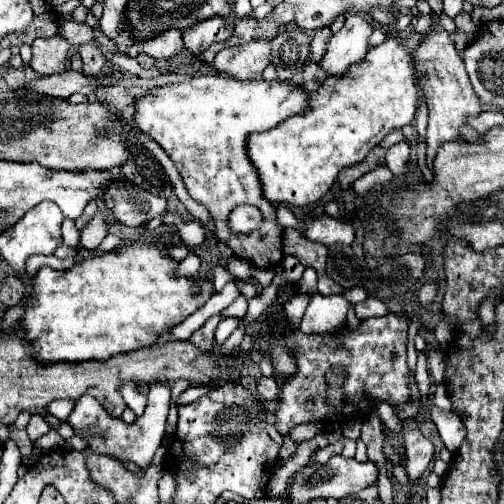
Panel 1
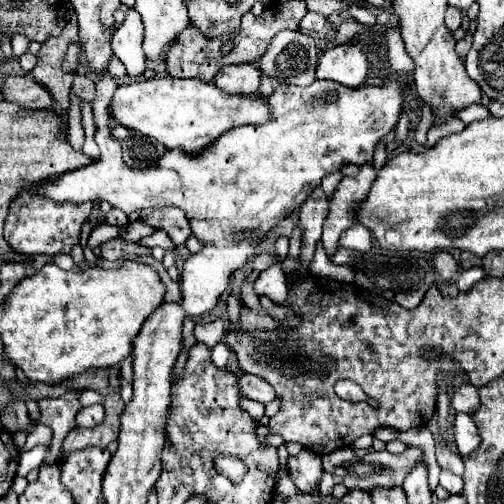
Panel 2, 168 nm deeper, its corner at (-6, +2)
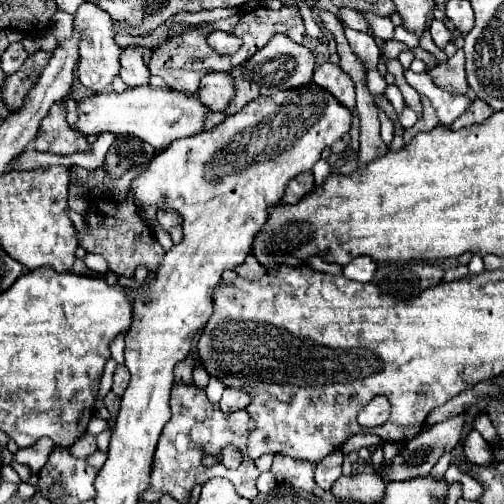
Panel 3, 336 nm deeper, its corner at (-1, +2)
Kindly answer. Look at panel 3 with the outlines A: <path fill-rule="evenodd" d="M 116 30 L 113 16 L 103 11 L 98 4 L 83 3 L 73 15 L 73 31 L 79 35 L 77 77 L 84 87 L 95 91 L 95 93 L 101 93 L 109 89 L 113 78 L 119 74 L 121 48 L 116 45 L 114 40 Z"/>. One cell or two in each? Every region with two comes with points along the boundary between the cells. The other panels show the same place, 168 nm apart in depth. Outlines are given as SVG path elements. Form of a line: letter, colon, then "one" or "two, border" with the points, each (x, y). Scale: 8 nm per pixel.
A: one

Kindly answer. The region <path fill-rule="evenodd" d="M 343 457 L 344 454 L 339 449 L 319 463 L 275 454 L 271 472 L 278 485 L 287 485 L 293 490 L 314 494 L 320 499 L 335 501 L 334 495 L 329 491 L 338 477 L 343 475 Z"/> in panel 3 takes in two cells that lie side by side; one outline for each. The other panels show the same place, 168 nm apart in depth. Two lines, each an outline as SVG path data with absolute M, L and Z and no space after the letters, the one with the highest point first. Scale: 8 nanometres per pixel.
M338 449L338 451L326 456L322 462L317 463L314 481L319 488L330 491L331 486L338 480L338 477L343 475L343 457L344 454Z
M275 454L271 472L276 477L278 485L287 485L293 490L306 491L320 499L335 501L334 495L318 487L314 481L317 463L308 460L291 458L288 455Z

